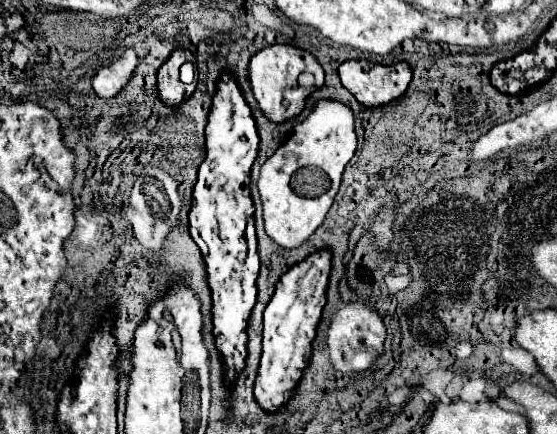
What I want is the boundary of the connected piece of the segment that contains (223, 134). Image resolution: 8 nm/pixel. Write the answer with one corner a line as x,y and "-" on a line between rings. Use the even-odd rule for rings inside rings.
224,71
222,77
216,83
216,93
212,99
212,109
208,113
208,125
206,125
206,157
200,163
198,169
198,181
194,185
192,195
192,207
190,207
190,235
200,247
206,271
208,271
208,285
212,289
212,315
214,315
214,335
216,335
216,347
222,353
224,359
224,375
226,383
230,385
238,373
244,369
246,359
246,321
250,317
252,307
256,305
256,277
260,269
258,261
258,239
256,239
256,227
254,227
254,201
250,195
250,167
256,161
258,155
258,129
256,121
252,117
252,111
242,95
242,89
232,77
230,71

